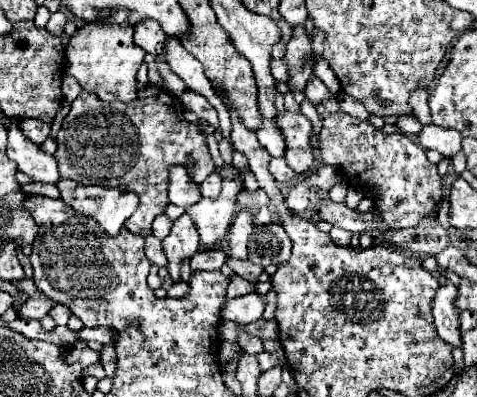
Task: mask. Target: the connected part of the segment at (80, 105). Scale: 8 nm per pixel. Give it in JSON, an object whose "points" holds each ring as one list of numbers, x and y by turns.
{"points":[[145,85,141,89,137,89,137,97,131,103,103,103,101,99,97,99,95,93,83,91,73,103,71,103,71,111,69,115,63,119,63,125,57,133,57,153,55,159,59,161,59,173,63,177,69,177,81,185,103,185,103,187,119,187,125,191,133,191,139,195,141,203,137,207,137,211,125,221,125,227,133,233,133,235,151,235,151,223,157,215,163,215,169,199,167,199,167,171,173,165,183,165,187,171,197,171,203,165,211,165,215,171,215,163,209,155,207,149,207,137,199,131,199,127,195,123,189,123,185,119,185,111,183,105,179,103,179,99,171,93,167,93,163,87,157,85]]}

